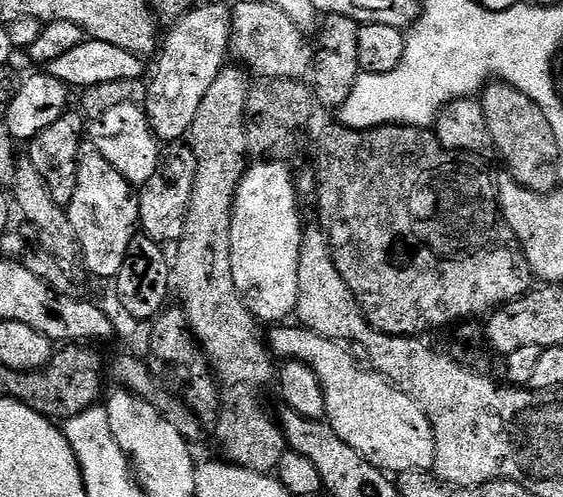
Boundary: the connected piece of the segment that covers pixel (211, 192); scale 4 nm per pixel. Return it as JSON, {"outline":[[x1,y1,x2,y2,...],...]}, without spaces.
{"outline":[[226,66,219,78,211,82,203,102,199,102,199,114,195,114,187,137,197,163,195,186,185,229,175,244,177,257,174,255,171,260,171,284,221,389,221,412,215,431,225,455,222,457,236,467,269,474,277,469,279,458,287,451,280,423,274,417,272,420,261,405,260,388,267,387,272,380,274,383,275,360,262,333,257,333,259,321,249,313,231,274,231,218,233,200,247,167,245,111,250,87,244,68]]}

